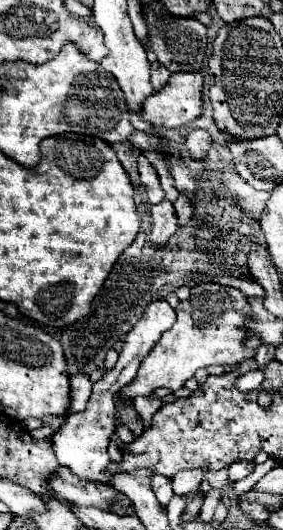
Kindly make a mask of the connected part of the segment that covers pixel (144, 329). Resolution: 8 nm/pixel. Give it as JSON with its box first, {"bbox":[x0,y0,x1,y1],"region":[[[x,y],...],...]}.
{"bbox":[52,301,176,483],"region":[[[166,301],[150,303],[150,307],[146,307],[138,325],[134,325],[132,331],[126,333],[116,365],[110,371],[106,371],[106,375],[100,381],[94,383],[94,391],[92,391],[92,397],[88,399],[86,409],[80,413],[68,415],[66,423],[52,437],[58,461],[64,467],[68,467],[74,475],[78,475],[80,479],[110,483],[108,475],[106,475],[106,467],[110,463],[106,449],[110,443],[110,435],[116,431],[114,417],[116,417],[116,405],[118,405],[118,391],[124,389],[134,379],[142,359],[152,351],[152,347],[158,343],[162,333],[174,325],[174,321],[176,321],[176,311]]]}

